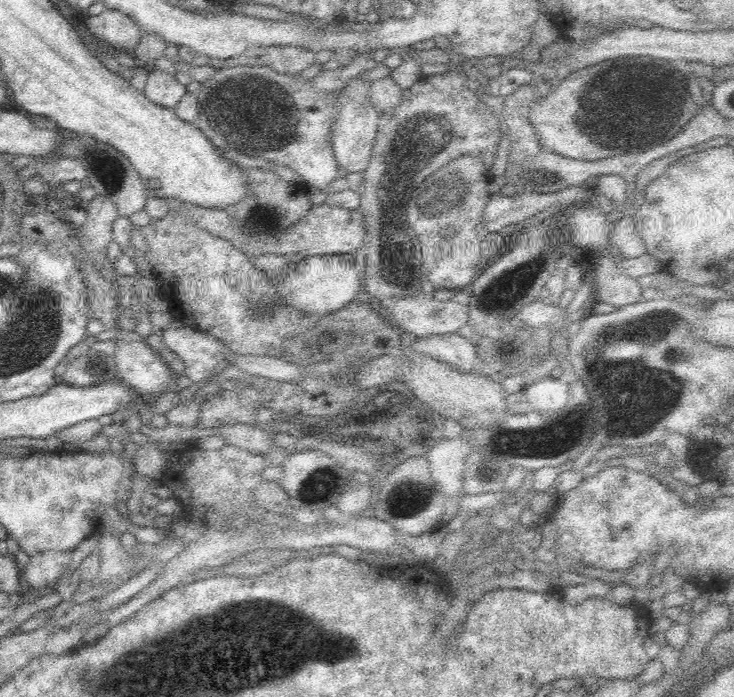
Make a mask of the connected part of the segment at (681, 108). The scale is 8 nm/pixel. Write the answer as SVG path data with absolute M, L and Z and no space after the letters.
M616 58L580 70L565 72L550 94L530 106L529 121L541 148L558 152L566 158L598 160L620 156L620 152L638 154L669 141L699 110L686 88L686 76L666 60L654 58Z

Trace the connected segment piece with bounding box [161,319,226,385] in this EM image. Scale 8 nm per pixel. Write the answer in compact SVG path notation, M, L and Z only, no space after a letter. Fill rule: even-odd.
M180 319L161 332L163 347L170 348L183 360L184 374L202 385L226 362L224 344L210 333L185 326Z

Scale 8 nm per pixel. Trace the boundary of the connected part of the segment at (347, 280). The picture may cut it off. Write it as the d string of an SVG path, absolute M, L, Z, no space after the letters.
M355 255L305 256L302 261L296 262L284 275L277 285L278 296L287 304L301 310L302 314L309 315L313 320L318 320L322 315L334 313L347 305L352 299L363 296L362 269L356 268Z

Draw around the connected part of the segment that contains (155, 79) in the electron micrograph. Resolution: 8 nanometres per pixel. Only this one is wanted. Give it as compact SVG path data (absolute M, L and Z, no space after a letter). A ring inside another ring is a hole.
M154 69L148 74L143 94L159 106L175 110L176 104L187 94L175 74Z

